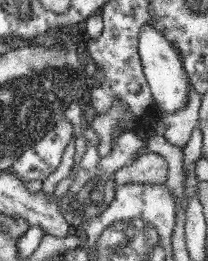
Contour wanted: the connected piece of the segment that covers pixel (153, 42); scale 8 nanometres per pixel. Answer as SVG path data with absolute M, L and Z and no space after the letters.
M143 25L138 36L138 53L145 82L149 83L155 103L164 113L174 114L188 103L187 92L190 81L182 59L173 49L172 44L163 33L157 31L153 25Z

